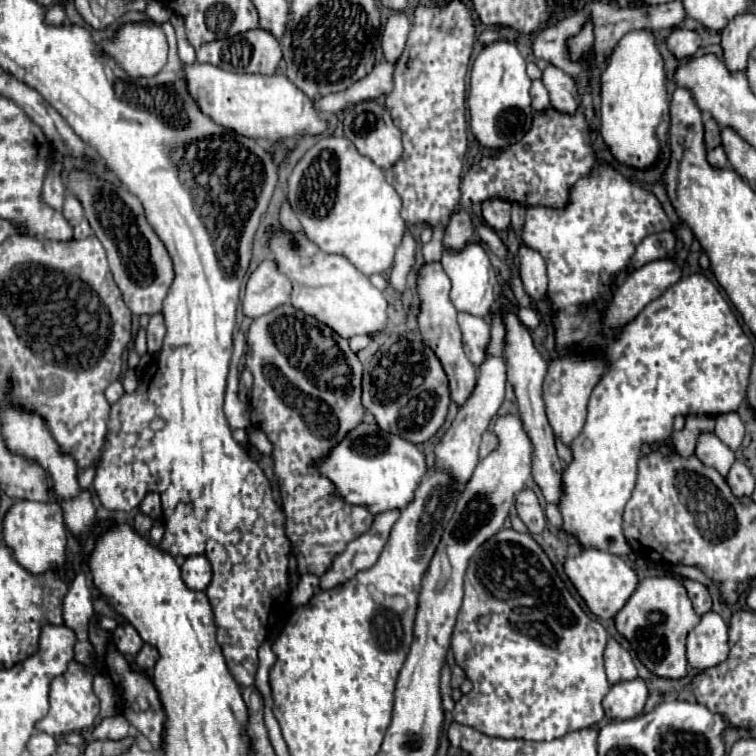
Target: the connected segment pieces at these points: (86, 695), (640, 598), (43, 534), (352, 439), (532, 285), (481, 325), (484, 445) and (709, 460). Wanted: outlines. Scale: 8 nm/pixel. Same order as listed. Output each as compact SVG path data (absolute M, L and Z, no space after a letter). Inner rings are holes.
M75 659L69 663L67 671L51 681L51 691L49 691L49 713L37 723L39 731L45 731L49 735L59 737L61 733L73 733L73 731L83 731L85 727L89 729L99 715L99 697L93 693L93 671L77 663Z
M655 575L641 579L637 591L629 597L625 607L615 617L617 631L631 643L637 659L653 675L663 679L683 679L687 675L685 639L697 623L699 615L693 611L691 599L687 597L685 587L681 587L681 579L675 575ZM651 613L659 613L657 621Z
M19 501L3 519L3 539L13 551L13 557L29 573L45 573L61 569L67 561L67 531L63 525L61 507L57 503Z
M359 423L343 437L341 443L329 449L329 453L319 459L315 467L321 477L329 479L335 485L339 499L349 505L367 507L371 515L403 509L413 499L413 493L427 471L425 457L417 445L381 431L377 423Z
M521 243L517 257L519 257L519 275L525 285L525 291L535 301L541 299L547 293L547 273L541 253Z
M459 313L459 327L463 333L463 347L467 357L475 363L481 365L485 357L485 347L489 343L489 323L483 317L475 317L471 313Z
M487 431L487 433L483 435L483 441L481 441L479 457L481 457L481 459L483 459L483 457L487 457L489 453L493 453L493 451L497 449L497 445L499 445L499 441L497 441L497 435L495 435L493 431Z
M701 435L695 455L697 455L707 467L717 467L717 471L719 471L723 477L727 475L729 467L731 467L733 461L735 461L733 451L731 451L721 439L717 439L715 435Z

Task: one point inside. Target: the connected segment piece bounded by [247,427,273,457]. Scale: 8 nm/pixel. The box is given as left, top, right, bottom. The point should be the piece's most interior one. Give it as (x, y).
(257, 438)

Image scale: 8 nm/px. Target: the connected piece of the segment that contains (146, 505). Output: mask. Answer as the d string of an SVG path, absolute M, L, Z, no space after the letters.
M149 493L143 503L139 505L141 511L145 511L147 515L153 515L153 519L161 519L163 517L163 507L161 507L161 499L157 493Z

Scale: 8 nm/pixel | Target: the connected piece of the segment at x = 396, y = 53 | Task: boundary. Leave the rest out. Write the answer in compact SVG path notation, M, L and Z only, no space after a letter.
M403 11L391 13L385 23L385 31L383 31L383 39L381 39L383 55L389 63L395 63L401 57L405 41L407 41L407 33L409 33L407 15Z

